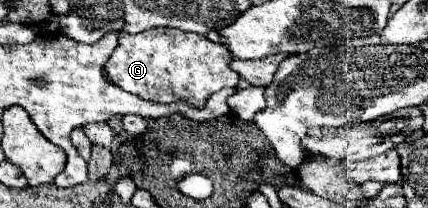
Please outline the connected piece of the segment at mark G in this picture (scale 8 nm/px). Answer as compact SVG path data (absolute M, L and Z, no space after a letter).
M152 28L138 34L120 32L118 46L106 62L106 72L116 86L146 100L164 104L186 100L192 106L204 106L206 98L214 92L238 84L240 76L230 70L230 60L226 46L212 42L202 34L190 34L176 28Z

